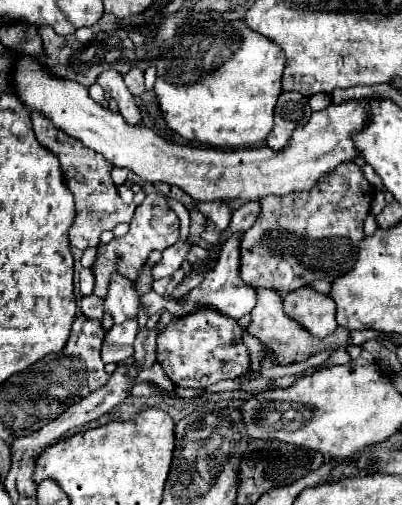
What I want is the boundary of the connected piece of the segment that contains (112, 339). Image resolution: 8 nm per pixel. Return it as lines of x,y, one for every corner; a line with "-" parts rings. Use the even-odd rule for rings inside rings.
129,319
109,329
103,339
103,345
133,345
135,335
137,335
137,319

